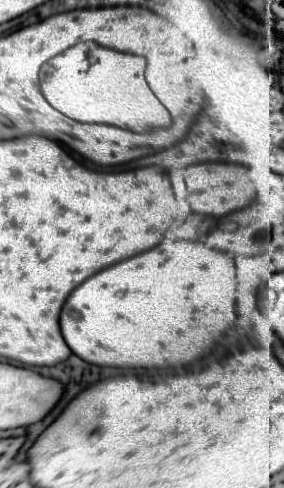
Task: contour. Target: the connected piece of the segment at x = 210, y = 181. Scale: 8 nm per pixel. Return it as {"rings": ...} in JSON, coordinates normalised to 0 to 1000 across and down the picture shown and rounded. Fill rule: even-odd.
{"rings":[[[799,332],[680,336],[637,348],[637,361],[658,381],[658,393],[665,393],[658,410],[680,434],[701,434],[722,443],[792,443],[820,430],[849,430],[898,414],[898,381],[870,357],[870,344],[842,336],[799,336]]]}

